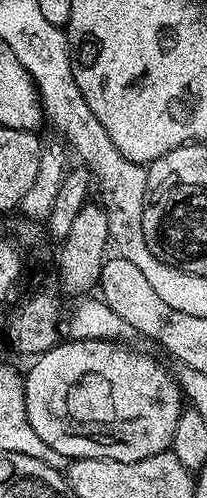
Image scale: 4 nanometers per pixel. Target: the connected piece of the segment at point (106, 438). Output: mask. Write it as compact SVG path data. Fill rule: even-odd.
M78 339L75 347L77 347L77 359L49 359L53 357L45 357L40 360L41 367L33 367L29 372L27 370L24 372L27 421L31 421L31 429L35 429L35 433L39 433L39 438L42 441L47 441L47 445L51 445L51 449L55 449L57 453L63 453L66 460L69 461L74 459L110 459L111 461L134 463L157 455L161 451L170 450L176 422L179 421L183 410L183 392L181 386L177 384L176 378L170 372L169 375L165 372L165 367L159 360L152 359L151 356L144 355L141 351L128 351L125 348L128 346L117 341Z

